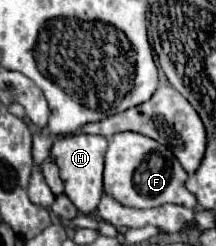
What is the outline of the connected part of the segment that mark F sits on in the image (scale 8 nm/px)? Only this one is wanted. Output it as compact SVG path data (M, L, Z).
M119 132L109 140L109 148L105 154L105 174L103 186L105 194L113 196L123 206L131 208L153 208L167 202L183 204L187 208L195 208L195 196L185 188L187 172L181 168L179 160L171 154L163 144L137 134L137 132Z

